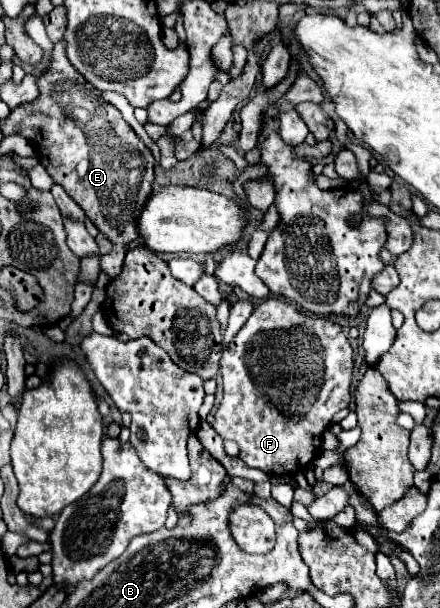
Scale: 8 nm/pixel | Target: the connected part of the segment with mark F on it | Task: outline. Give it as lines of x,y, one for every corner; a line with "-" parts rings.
266,298
222,352
224,398
214,416
214,430
224,440
234,440
240,446
240,458
248,466
276,478
284,474
294,476
320,454
322,432
330,424
330,418
348,408
352,400
352,356
352,346
340,324
326,316
306,316
286,298

